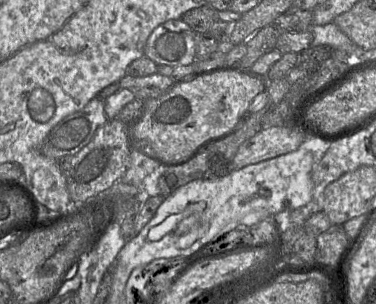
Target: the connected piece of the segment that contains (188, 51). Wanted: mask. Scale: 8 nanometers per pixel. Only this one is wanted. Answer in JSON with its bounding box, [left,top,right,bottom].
[144,19,196,65]

